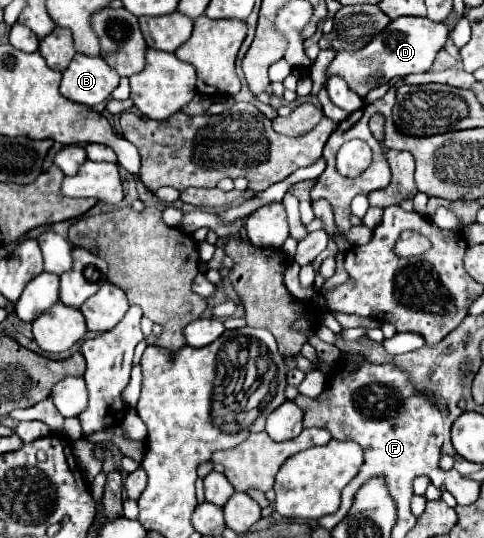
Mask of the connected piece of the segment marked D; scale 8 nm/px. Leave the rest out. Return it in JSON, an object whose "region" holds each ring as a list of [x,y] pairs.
{"region":[[[412,16],[396,18],[366,46],[354,52],[342,50],[332,62],[332,72],[326,72],[326,80],[330,76],[340,76],[346,80],[352,92],[364,98],[370,92],[370,88],[386,84],[396,76],[408,76],[430,70],[430,64],[434,62],[436,54],[440,52],[448,36],[450,36],[450,28],[442,22],[432,22],[428,18],[412,18]]]}

